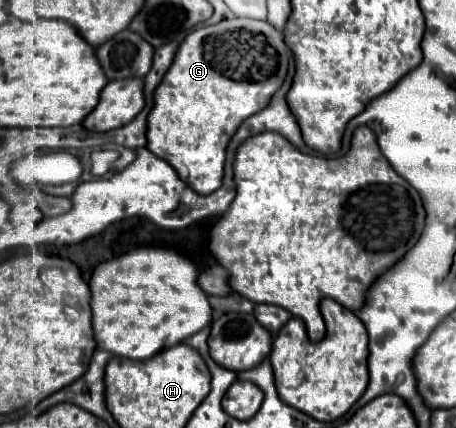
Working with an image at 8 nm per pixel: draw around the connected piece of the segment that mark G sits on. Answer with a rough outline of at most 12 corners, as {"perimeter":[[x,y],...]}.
{"perimeter":[[269,21],[189,33],[147,149],[197,193],[269,105],[291,51]]}

